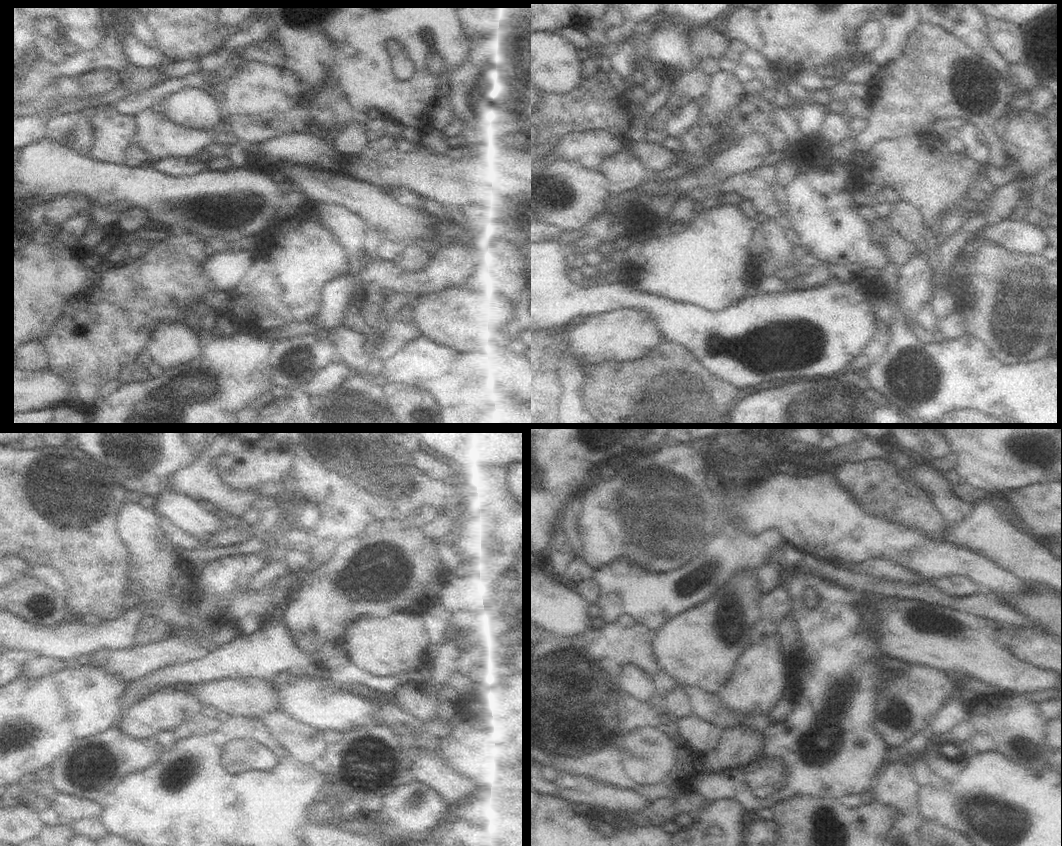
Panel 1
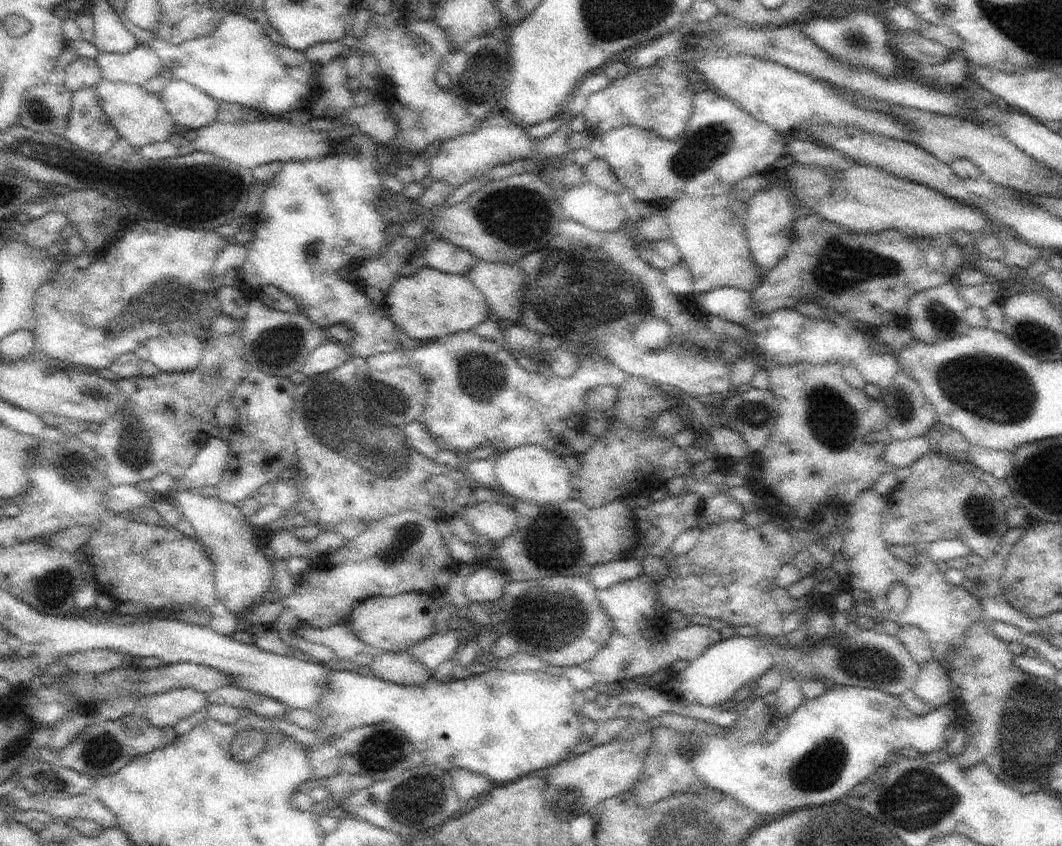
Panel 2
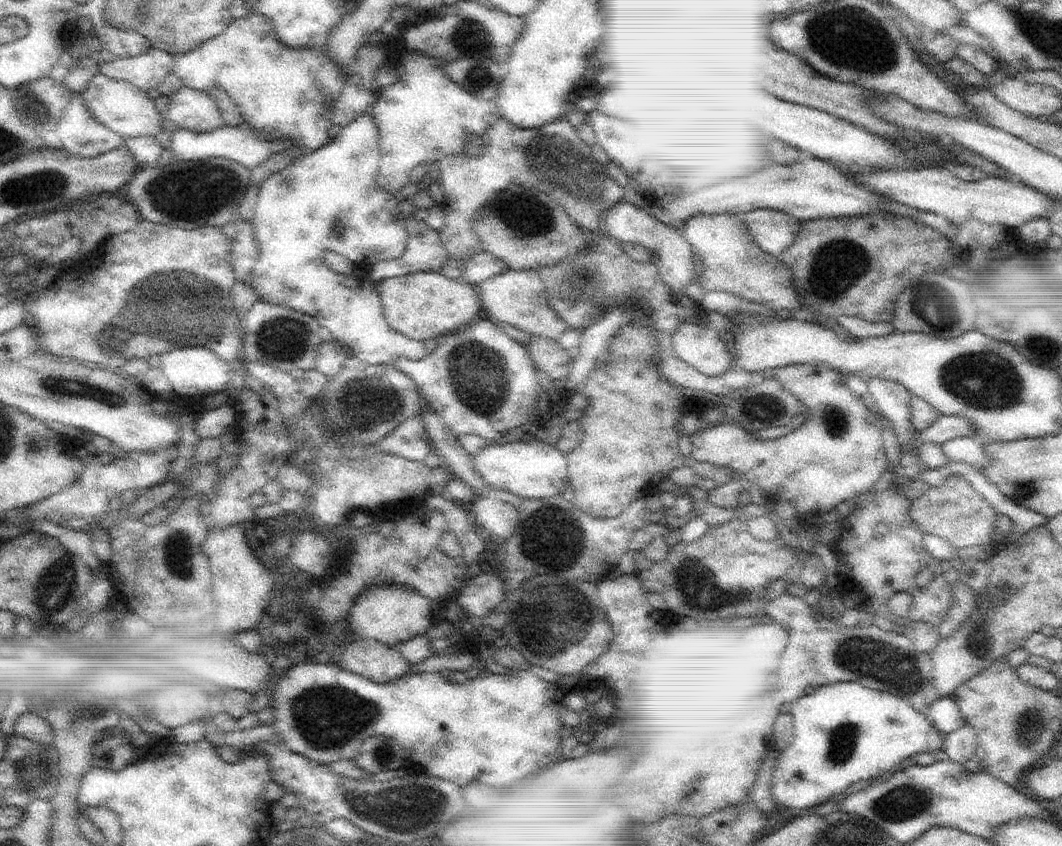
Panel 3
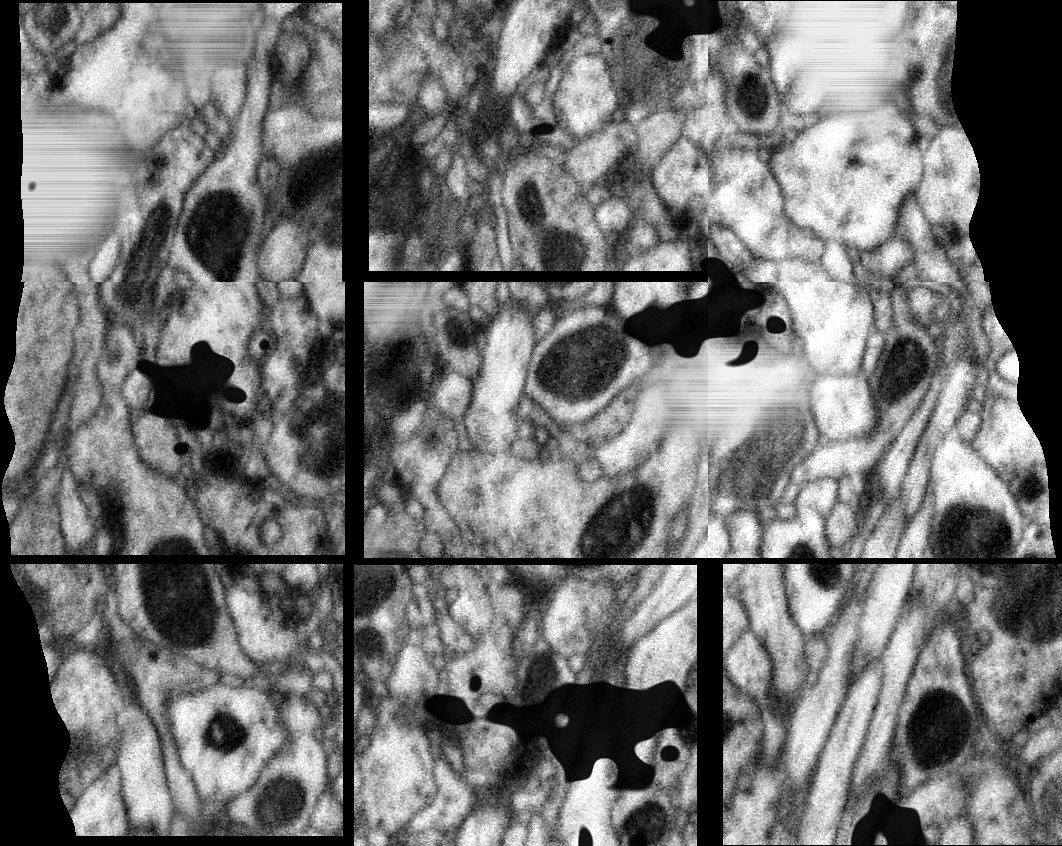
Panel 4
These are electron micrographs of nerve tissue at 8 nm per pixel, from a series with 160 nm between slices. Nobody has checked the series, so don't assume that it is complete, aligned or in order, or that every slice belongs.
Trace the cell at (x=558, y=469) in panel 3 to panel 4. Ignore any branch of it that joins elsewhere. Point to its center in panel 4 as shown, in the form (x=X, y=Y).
(x=491, y=422)

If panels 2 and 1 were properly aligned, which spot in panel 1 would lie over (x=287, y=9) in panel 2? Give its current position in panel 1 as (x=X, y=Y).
(x=300, y=24)

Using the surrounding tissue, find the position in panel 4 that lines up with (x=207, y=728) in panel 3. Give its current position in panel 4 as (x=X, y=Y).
(x=207, y=107)

